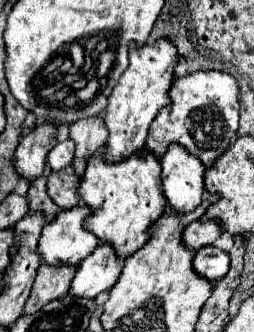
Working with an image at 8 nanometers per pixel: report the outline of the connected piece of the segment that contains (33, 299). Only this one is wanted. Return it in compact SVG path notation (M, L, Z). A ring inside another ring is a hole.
M41 265L25 313L39 311L49 301L65 295L73 281L73 273L77 273L77 265Z

